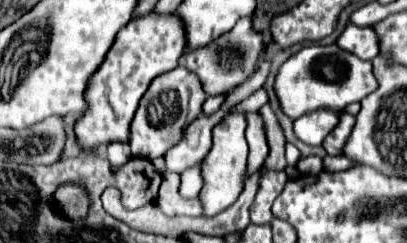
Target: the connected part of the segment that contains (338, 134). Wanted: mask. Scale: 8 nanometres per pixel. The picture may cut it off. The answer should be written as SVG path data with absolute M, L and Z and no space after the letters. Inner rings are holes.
M342 112L342 118L340 118L338 126L326 136L326 140L324 140L324 144L322 144L324 150L326 150L330 156L340 156L340 154L342 154L342 148L344 148L350 132L352 132L352 128L354 128L354 120L356 120L354 116L350 116L348 112Z

